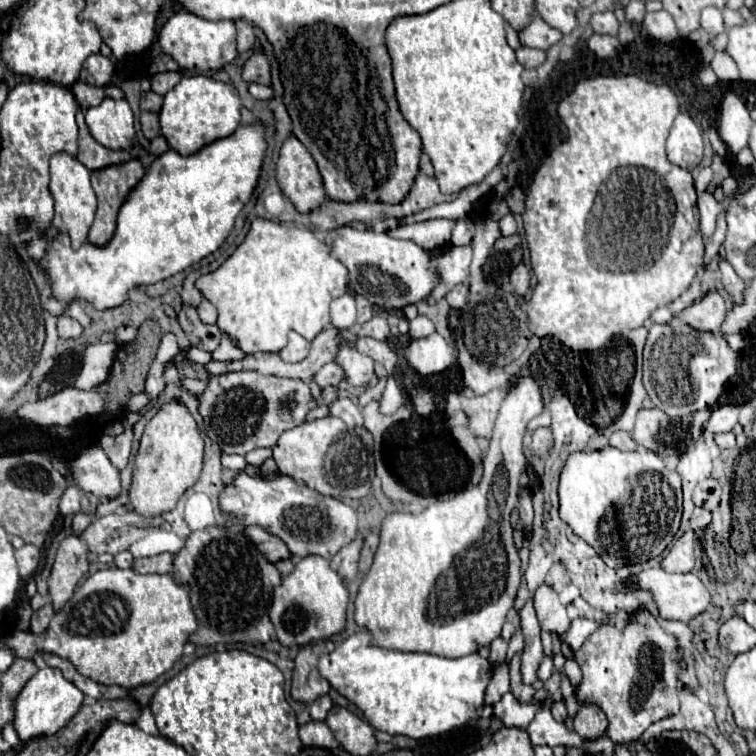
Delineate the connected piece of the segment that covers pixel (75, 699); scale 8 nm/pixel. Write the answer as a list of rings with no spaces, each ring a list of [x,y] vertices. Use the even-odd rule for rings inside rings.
[[[41,668],[21,690],[21,694],[17,696],[17,704],[15,704],[15,718],[13,724],[17,728],[19,740],[21,742],[29,742],[29,738],[39,738],[39,736],[49,736],[55,734],[57,730],[61,730],[61,726],[65,726],[81,708],[83,702],[83,692],[71,684],[69,680],[63,678],[59,668]]]

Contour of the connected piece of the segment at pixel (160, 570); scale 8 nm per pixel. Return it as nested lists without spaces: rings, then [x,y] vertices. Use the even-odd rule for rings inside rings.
[[[157,554],[151,558],[139,558],[139,560],[135,560],[133,568],[139,574],[171,574],[173,572],[173,556]]]

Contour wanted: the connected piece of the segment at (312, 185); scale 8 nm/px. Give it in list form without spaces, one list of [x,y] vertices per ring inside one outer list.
[[[289,136],[279,150],[277,184],[299,212],[311,212],[325,200],[317,164],[295,136]]]

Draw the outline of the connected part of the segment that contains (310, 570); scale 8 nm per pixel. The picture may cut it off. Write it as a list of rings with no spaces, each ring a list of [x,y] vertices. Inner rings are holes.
[[[311,554],[295,564],[293,572],[283,578],[275,588],[271,604],[271,622],[275,626],[277,640],[283,646],[305,646],[319,638],[329,638],[345,628],[345,612],[349,602],[349,590],[339,572],[335,572],[329,560]]]

